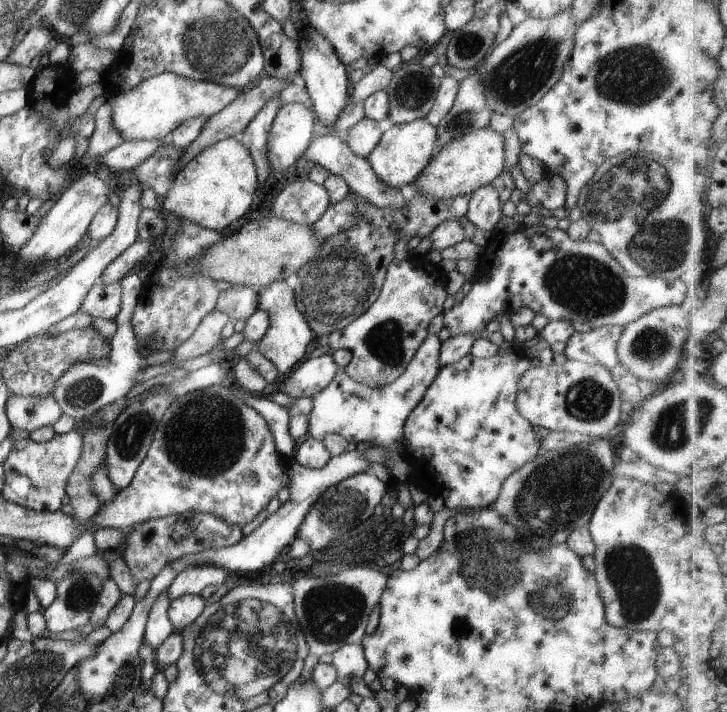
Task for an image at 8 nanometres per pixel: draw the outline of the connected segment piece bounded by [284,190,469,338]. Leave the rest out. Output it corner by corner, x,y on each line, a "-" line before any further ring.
419,190
405,208
378,208
357,195
355,202
361,220
349,230
333,234
321,244
319,256
307,260
297,274
288,276
284,282
292,290
296,310
303,316
315,337
327,336
334,330
343,329
363,314
379,295
388,264
394,259
393,248
403,236
429,235
443,220
453,220
466,214
469,198
429,198

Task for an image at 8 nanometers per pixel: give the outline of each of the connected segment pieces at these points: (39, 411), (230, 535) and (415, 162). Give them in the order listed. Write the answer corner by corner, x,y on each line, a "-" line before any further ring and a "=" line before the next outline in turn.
13,394
8,396
5,413
12,428
26,430
28,433
41,426
52,426
62,414
53,396
33,399
=
261,510
251,522
241,526
227,524
225,520
221,520
213,514
191,511
175,516
150,519
139,524
135,530
129,531
127,546
123,550
122,558
131,570
133,584
137,585
141,580
151,580
165,566
165,562
169,564
175,558
201,552
207,548
229,547
237,544
241,538
253,532
267,516
267,512
=
423,117
409,123
390,125
390,128
381,134
379,142
366,157
368,166
373,170
375,178
399,190
402,186
415,182
421,170
435,156
435,138
437,138
435,127
427,124

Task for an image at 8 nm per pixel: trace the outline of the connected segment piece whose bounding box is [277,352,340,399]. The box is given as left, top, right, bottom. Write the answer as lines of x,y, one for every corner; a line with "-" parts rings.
330,352
317,358
307,357
299,367
281,382
278,392
287,394
291,398
313,397
318,394
339,372
339,367
330,355

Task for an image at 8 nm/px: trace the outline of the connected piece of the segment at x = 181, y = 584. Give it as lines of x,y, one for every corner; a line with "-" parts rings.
197,564
197,566
187,566
181,570
165,592
167,598
173,600
177,597
198,594
205,586
215,584
219,587
227,578
227,570
213,566
213,564

